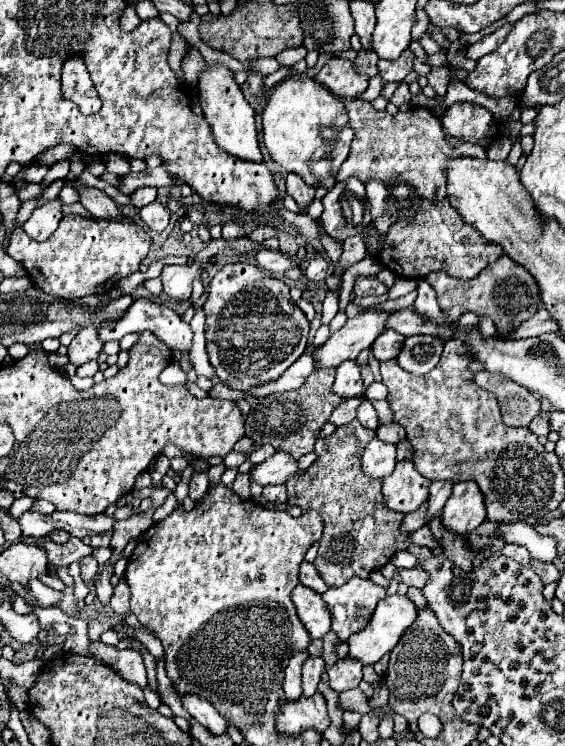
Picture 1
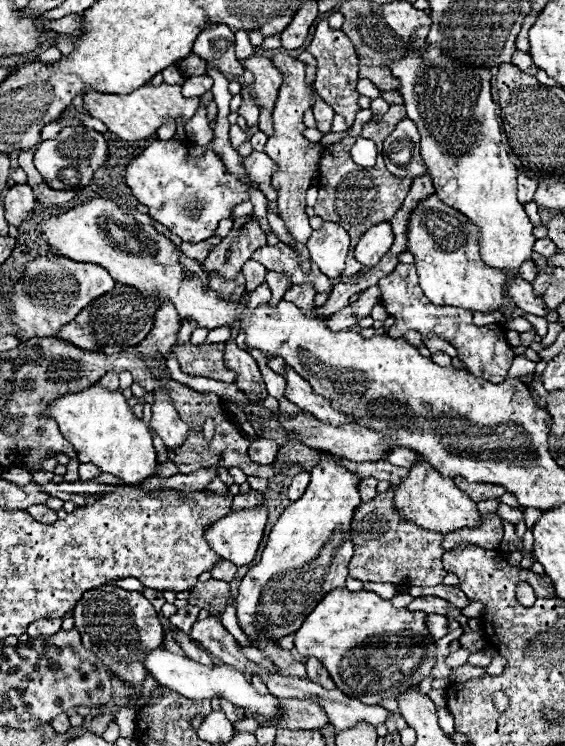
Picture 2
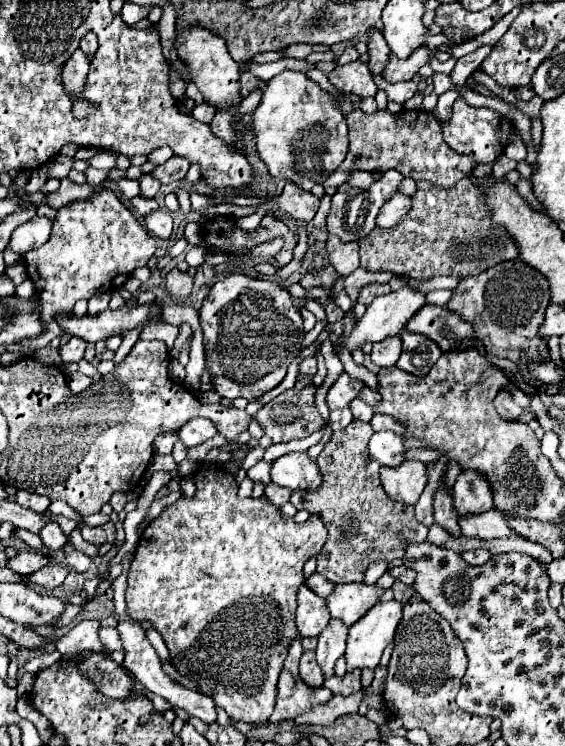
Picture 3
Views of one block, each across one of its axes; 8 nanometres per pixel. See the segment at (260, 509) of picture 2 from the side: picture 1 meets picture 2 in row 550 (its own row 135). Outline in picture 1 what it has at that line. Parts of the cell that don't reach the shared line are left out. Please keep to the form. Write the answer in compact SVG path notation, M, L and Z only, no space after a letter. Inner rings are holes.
M206 64L206 68L200 72L200 78L198 78L198 94L200 94L204 118L208 120L210 128L214 132L216 144L236 158L260 162L262 154L260 154L258 138L256 138L254 108L248 104L248 100L244 100L244 94L234 80L234 72L228 66Z

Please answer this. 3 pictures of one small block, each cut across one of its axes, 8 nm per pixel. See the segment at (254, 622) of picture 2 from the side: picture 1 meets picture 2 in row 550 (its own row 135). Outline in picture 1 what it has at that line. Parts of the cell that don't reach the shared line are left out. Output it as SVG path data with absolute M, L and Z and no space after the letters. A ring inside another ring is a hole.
M308 76L288 78L274 86L262 112L262 132L270 158L280 164L284 172L298 174L308 186L324 186L326 190L336 184L336 172L348 158L354 138L344 100Z

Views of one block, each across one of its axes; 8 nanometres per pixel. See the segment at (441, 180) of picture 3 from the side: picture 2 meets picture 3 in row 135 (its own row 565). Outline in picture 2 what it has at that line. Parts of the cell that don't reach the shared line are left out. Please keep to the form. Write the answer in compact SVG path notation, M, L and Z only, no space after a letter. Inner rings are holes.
M392 488L384 494L378 494L374 500L360 504L352 516L352 542L354 556L350 560L350 578L370 580L370 582L392 582L396 586L436 586L442 582L442 534L424 530L416 524L400 520L392 504Z

